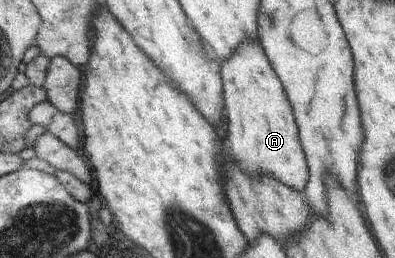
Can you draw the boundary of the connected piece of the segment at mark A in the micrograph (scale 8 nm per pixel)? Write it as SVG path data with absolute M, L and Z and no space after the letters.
M258 39L244 40L228 59L219 61L219 65L223 80L223 111L227 123L228 149L231 149L232 157L248 175L270 174L302 193L310 179L310 167L307 165L307 158L304 159L303 145L298 139L299 131L296 129L294 110L281 81L266 57L262 44Z

